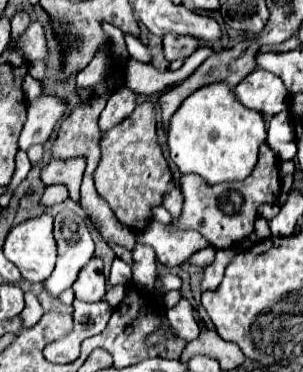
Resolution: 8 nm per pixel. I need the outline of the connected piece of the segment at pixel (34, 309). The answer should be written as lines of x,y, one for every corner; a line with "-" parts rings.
25,293
25,309
21,311
21,321
25,329
31,329
43,315
43,307
39,305
37,297
33,293

